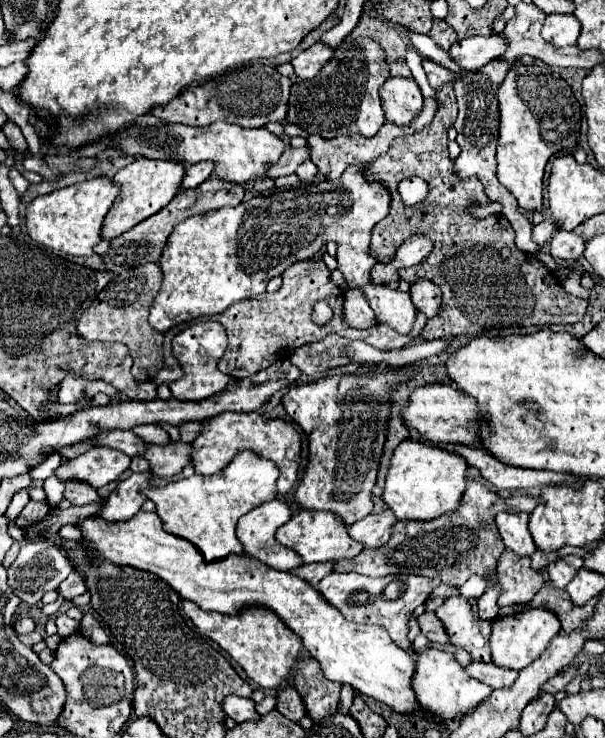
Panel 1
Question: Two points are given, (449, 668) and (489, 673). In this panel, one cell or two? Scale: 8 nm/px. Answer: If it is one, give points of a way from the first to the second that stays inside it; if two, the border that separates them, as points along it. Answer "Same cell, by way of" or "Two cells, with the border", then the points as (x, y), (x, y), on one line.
Two cells, with the border (465, 668), (467, 674), (469, 674), (471, 678), (476, 678), (477, 680), (480, 680), (481, 682), (484, 682), (485, 684), (492, 686), (494, 689)

